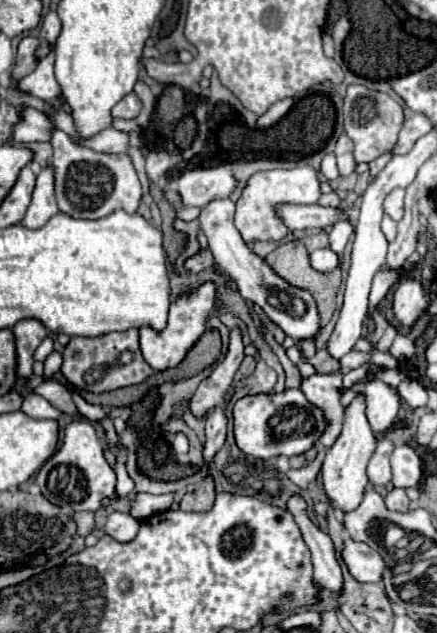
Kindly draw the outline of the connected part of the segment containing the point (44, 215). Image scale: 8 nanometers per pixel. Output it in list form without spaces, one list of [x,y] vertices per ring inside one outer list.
[[[42,169],[42,173],[36,179],[36,187],[32,193],[32,203],[20,221],[20,225],[28,229],[40,229],[46,225],[46,221],[58,213],[56,199],[54,199],[54,177],[52,169]]]

